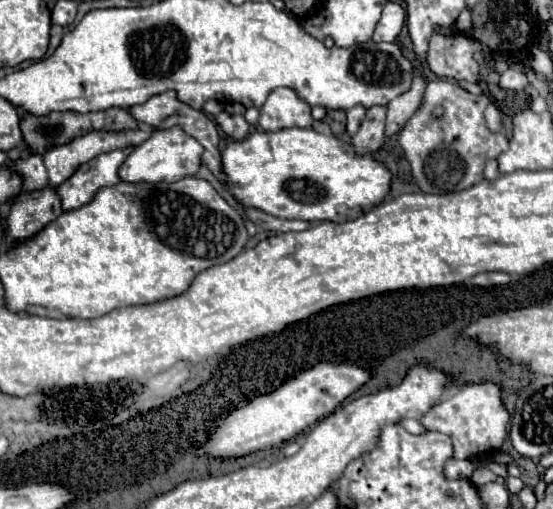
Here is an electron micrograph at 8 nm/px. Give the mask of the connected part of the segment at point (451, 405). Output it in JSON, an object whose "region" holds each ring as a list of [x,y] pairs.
{"region":[[[493,381],[471,383],[455,393],[445,395],[431,411],[421,419],[427,431],[439,431],[451,437],[455,459],[475,459],[485,451],[499,449],[511,429],[511,415],[501,401],[501,385]]]}

